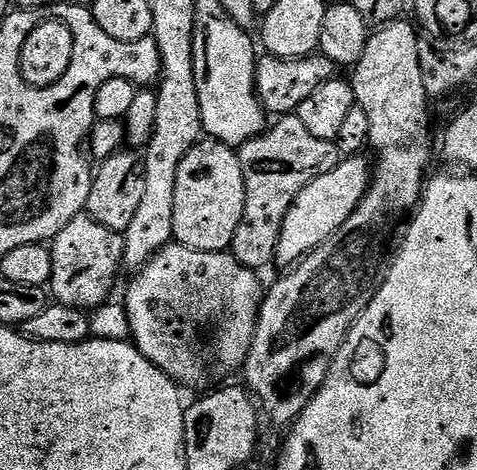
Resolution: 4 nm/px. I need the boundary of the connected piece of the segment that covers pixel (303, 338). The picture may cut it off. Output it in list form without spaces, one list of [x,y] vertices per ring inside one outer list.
[[[396,19],[387,25],[378,26],[368,36],[365,55],[361,55],[361,59],[353,66],[352,73],[355,74],[350,74],[349,77],[355,92],[355,103],[364,109],[365,116],[369,119],[369,149],[370,152],[375,152],[367,193],[353,215],[341,223],[339,230],[324,245],[318,245],[294,268],[284,272],[287,274],[272,289],[270,286],[266,290],[259,309],[257,331],[245,366],[245,385],[257,398],[266,416],[268,413],[277,424],[284,427],[290,426],[298,418],[327,378],[327,370],[331,368],[339,348],[347,342],[355,320],[367,310],[383,286],[389,258],[396,252],[409,218],[423,200],[423,187],[429,177],[427,164],[431,161],[431,125],[427,122],[429,98],[421,75],[421,33],[414,24],[411,26],[403,20]]]

